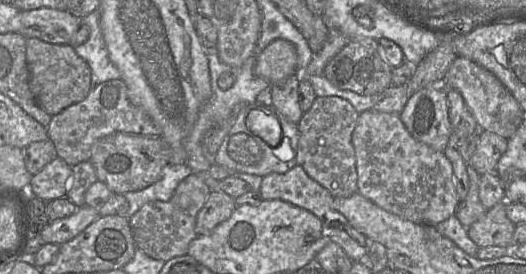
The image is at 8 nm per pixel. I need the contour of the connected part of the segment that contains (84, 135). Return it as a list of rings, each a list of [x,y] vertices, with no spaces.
[[[121,78],[93,86],[84,100],[52,116],[47,131],[57,157],[71,166],[72,171],[73,166],[90,159],[92,146],[97,140],[114,132],[161,137],[161,129],[141,108],[130,102],[126,84]]]

